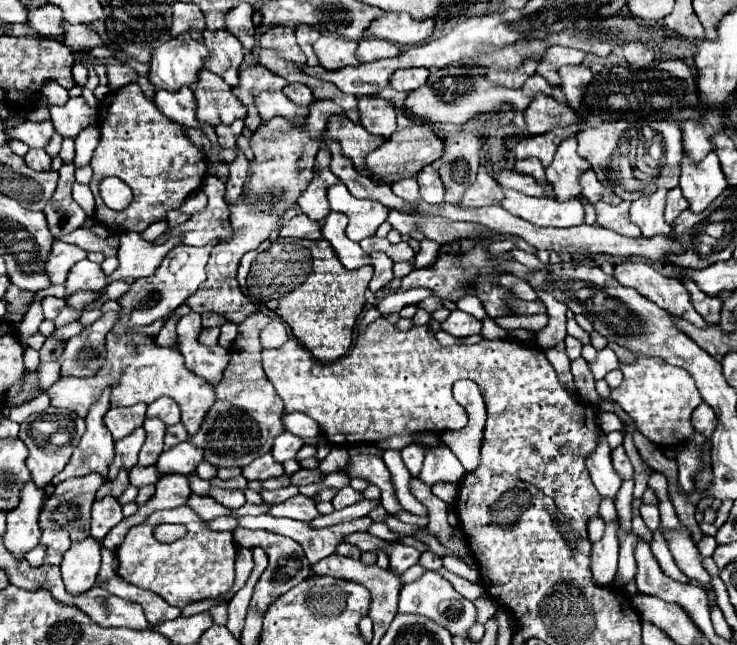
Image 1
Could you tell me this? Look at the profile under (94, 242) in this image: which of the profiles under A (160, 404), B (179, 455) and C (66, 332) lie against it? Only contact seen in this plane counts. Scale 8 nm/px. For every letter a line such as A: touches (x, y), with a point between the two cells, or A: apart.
A: apart
B: apart
C: apart

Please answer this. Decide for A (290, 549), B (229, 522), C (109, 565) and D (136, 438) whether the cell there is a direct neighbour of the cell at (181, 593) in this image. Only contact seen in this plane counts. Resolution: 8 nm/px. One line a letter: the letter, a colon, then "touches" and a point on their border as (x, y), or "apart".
A: touches (233, 539)
B: touches (217, 530)
C: touches (117, 562)
D: apart

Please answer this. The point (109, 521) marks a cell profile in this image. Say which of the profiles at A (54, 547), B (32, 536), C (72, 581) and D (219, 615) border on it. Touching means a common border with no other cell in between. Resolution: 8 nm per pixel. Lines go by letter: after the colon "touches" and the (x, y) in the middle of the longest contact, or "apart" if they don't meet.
A: apart
B: apart
C: touches (95, 539)
D: apart

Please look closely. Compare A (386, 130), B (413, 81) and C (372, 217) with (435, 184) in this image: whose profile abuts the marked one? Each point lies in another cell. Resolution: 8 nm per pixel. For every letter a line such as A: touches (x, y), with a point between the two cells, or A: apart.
A: apart
B: apart
C: apart

